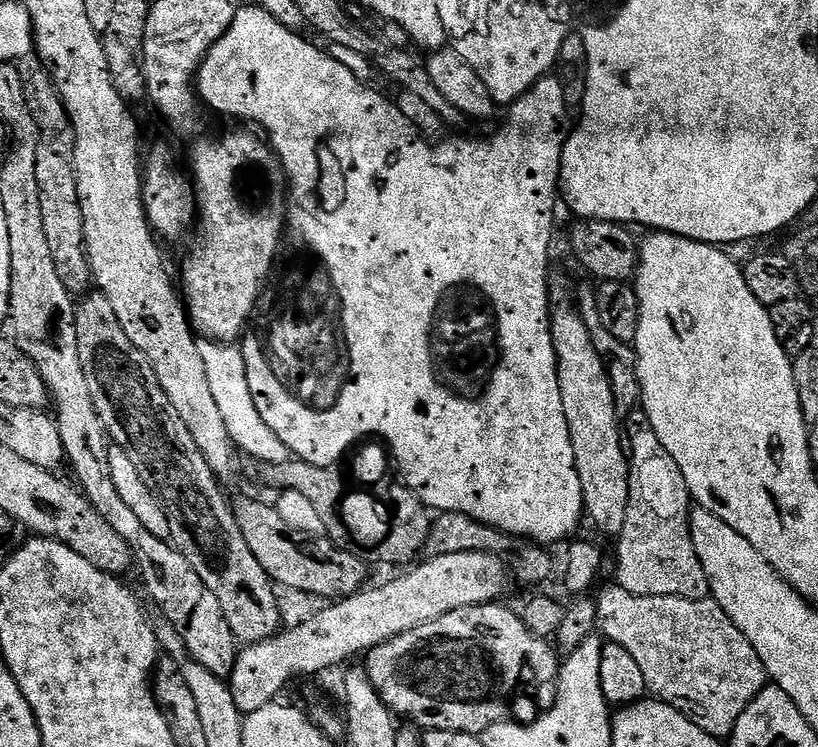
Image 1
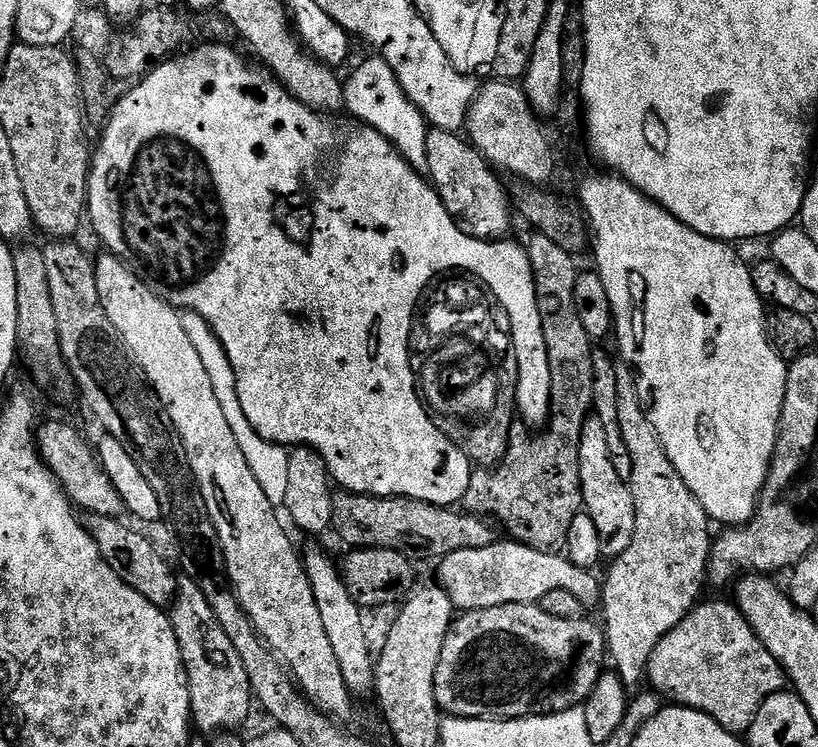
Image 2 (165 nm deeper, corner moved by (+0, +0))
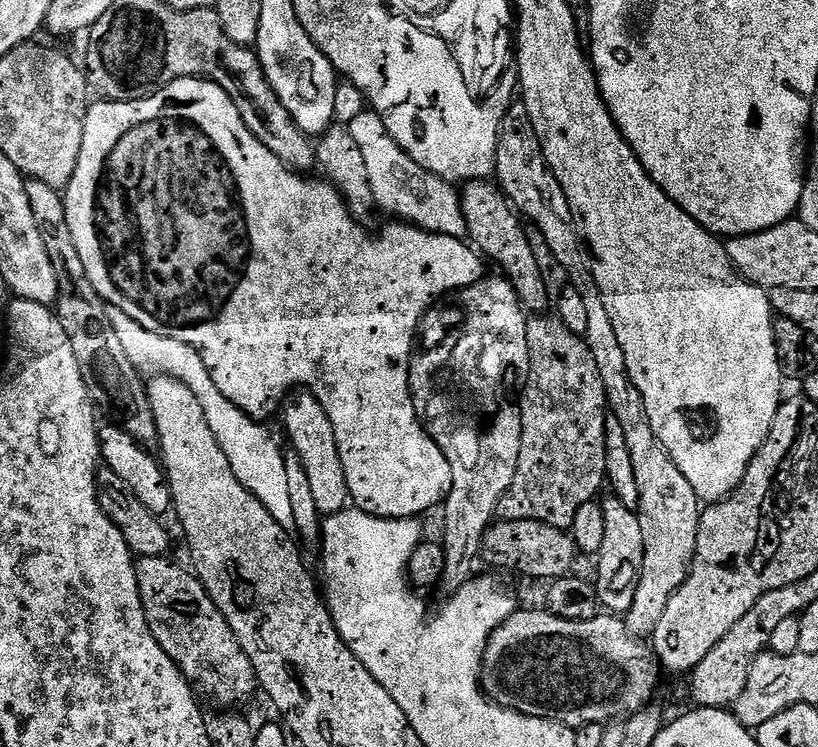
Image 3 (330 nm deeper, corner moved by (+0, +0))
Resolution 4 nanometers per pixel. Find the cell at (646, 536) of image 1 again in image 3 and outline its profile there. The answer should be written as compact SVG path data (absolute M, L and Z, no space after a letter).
M513 103L512 107L507 109L504 123L500 125L494 180L504 191L504 195L512 201L512 207L521 217L531 227L542 230L550 250L554 250L558 262L566 266L569 281L584 296L588 319L586 339L590 354L594 354L594 362L598 362L598 374L602 374L602 382L606 382L608 407L614 413L615 419L616 416L620 419L624 444L628 447L628 460L632 463L632 476L636 479L636 492L640 495L638 515L644 538L644 565L636 583L634 602L626 614L626 623L633 634L651 634L655 632L662 618L662 610L666 610L666 602L670 602L672 595L682 586L682 582L688 577L692 560L696 557L702 501L694 494L690 482L686 482L682 470L674 466L670 454L660 445L659 438L650 426L642 398L632 384L632 379L628 377L626 354L622 354L618 334L614 334L610 314L606 314L598 282L592 273L594 261L578 227L577 217L558 178L554 178L546 162L544 151L538 142L538 134L523 103Z

